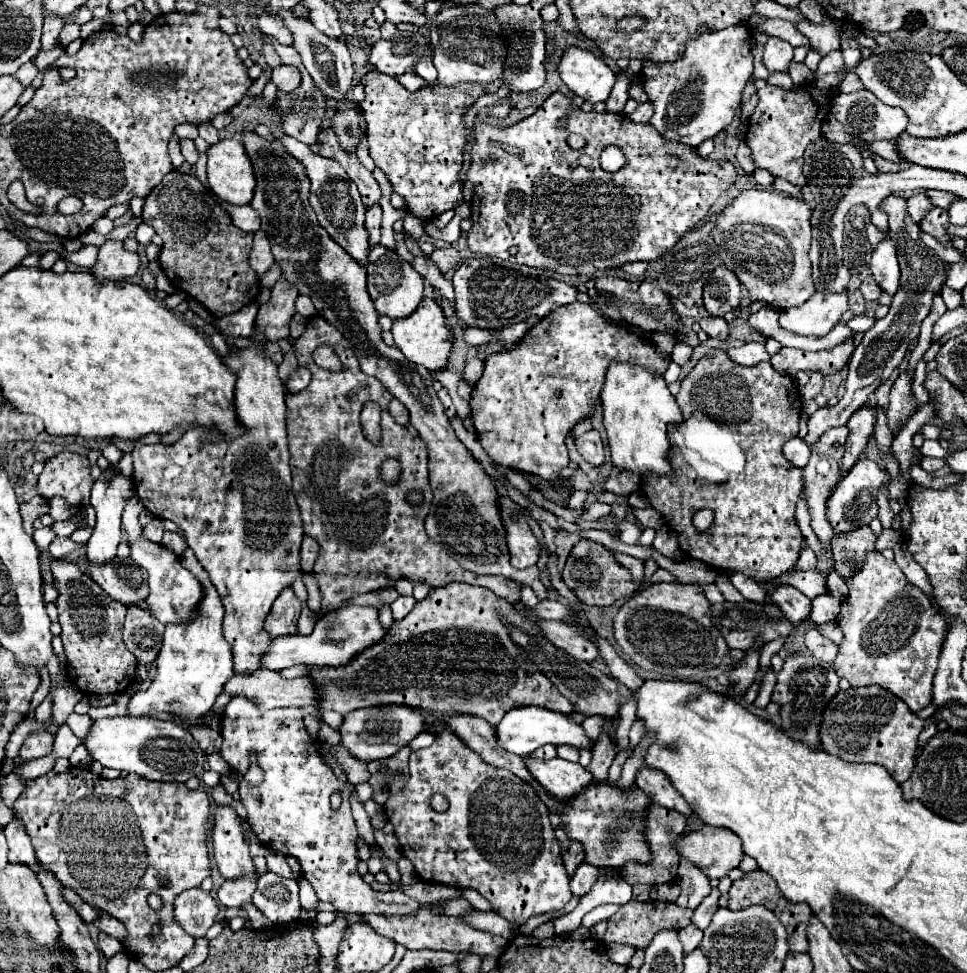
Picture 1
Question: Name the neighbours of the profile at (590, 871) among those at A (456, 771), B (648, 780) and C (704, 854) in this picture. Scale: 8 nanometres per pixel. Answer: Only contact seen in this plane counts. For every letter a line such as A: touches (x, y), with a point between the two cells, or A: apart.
A: touches (570, 886)
B: apart
C: apart

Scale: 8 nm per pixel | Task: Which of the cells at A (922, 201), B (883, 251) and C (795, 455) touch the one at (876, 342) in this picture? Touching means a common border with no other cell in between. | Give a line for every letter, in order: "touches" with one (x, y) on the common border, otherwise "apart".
A: touches (909, 213)
B: touches (898, 264)
C: touches (806, 442)

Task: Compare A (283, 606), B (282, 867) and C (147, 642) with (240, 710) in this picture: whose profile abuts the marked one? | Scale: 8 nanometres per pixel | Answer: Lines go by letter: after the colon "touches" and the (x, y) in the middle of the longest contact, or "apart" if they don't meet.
A: apart
B: touches (278, 851)
C: apart

